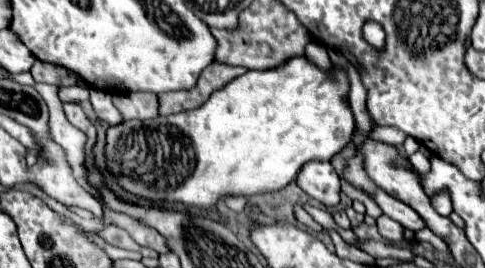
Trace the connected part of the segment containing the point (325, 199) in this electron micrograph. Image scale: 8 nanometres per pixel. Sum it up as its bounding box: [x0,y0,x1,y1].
[297,161,341,207]

